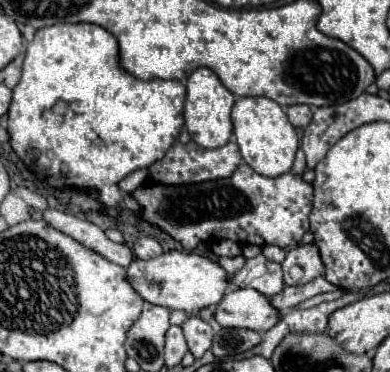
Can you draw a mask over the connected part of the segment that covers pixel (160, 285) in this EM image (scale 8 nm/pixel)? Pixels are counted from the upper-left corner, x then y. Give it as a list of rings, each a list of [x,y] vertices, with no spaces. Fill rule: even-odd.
[[[164,252],[152,260],[134,260],[128,268],[128,280],[134,290],[152,304],[166,306],[170,310],[184,310],[188,314],[198,314],[206,306],[214,306],[222,300],[226,288],[230,286],[226,270],[204,256],[194,252]]]

